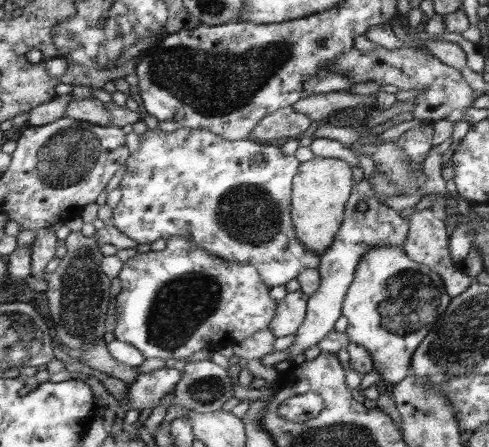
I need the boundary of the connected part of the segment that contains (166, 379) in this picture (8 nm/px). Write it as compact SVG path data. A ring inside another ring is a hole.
M182 366L163 368L149 373L140 373L133 383L128 385L127 400L131 402L133 410L148 411L152 403L159 402L163 395L174 391L174 385L181 379Z

